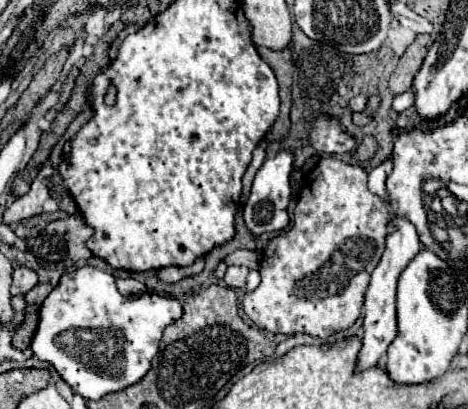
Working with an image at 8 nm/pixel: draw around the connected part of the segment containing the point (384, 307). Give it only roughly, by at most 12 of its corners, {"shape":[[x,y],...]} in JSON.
{"shape":[[415,225],[395,231],[365,293],[357,369],[383,367],[397,335],[397,277],[421,251]]}

